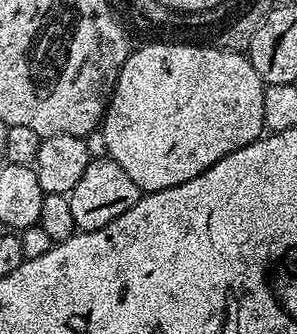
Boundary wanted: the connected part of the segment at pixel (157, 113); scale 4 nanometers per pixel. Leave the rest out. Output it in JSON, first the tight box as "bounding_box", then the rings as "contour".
{"bounding_box":[102,42,266,192],"contour":[[[156,42],[153,46],[144,46],[141,50],[133,49],[124,62],[124,67],[120,70],[120,75],[116,81],[116,86],[112,90],[112,96],[108,99],[108,108],[104,111],[102,131],[104,130],[104,146],[107,157],[113,158],[138,184],[141,192],[151,192],[154,190],[165,190],[186,184],[186,180],[194,180],[194,176],[202,176],[206,168],[218,164],[222,156],[230,156],[230,152],[238,152],[238,148],[246,148],[246,144],[255,142],[257,138],[265,133],[264,117],[262,116],[262,96],[266,83],[254,72],[252,61],[243,53],[226,50],[219,45],[213,46],[171,46],[168,42]]]}

